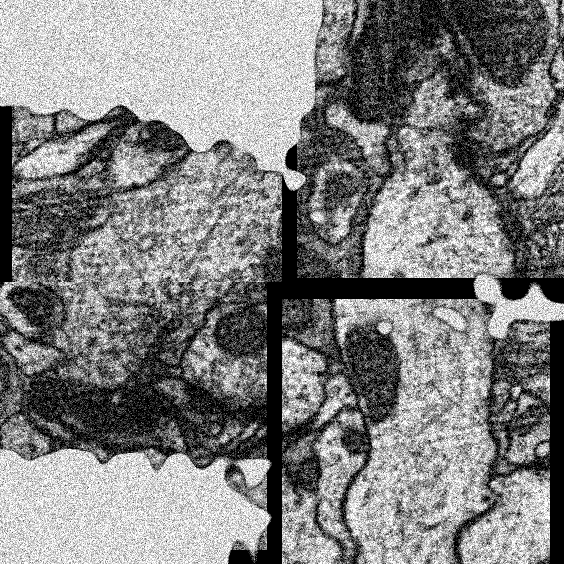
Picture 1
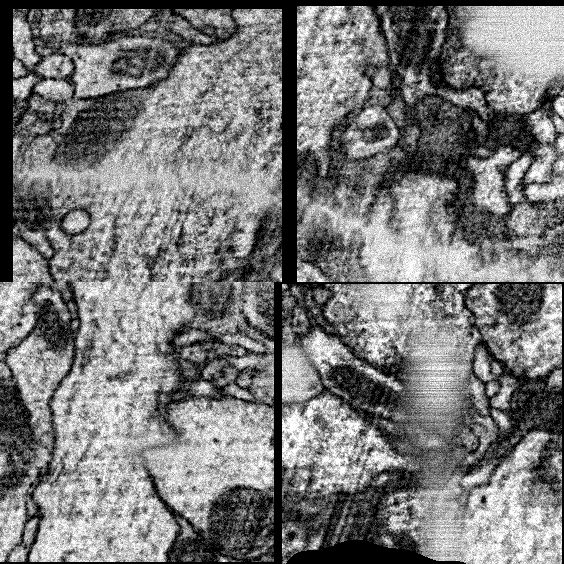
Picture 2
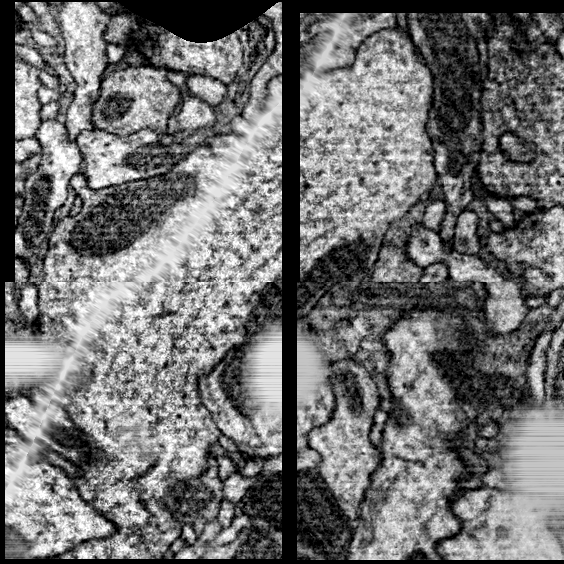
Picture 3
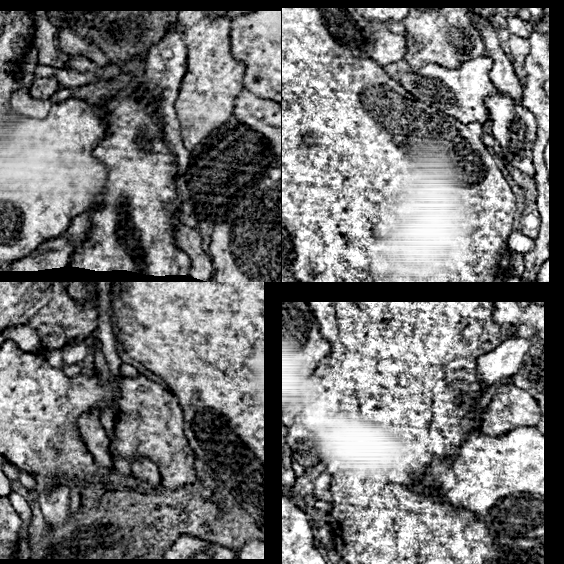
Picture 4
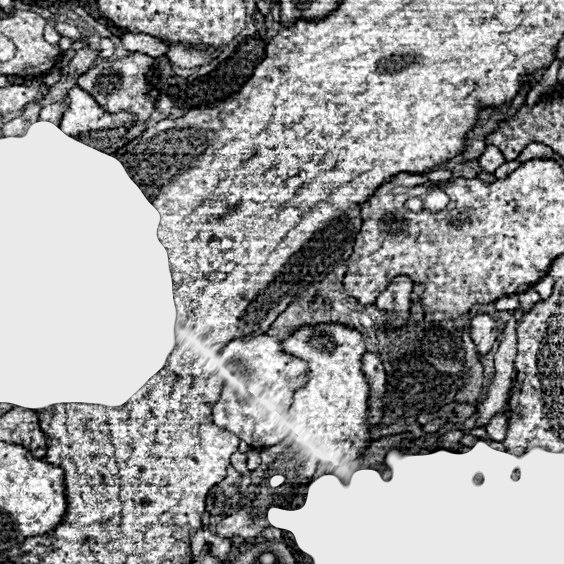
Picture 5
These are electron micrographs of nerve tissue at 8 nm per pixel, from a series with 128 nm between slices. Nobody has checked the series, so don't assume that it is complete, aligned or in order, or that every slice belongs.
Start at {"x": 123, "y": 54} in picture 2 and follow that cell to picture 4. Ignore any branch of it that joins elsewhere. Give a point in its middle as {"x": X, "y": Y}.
{"x": 459, "y": 94}

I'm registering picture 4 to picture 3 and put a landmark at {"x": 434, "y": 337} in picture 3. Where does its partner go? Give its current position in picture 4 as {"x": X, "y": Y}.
{"x": 112, "y": 512}

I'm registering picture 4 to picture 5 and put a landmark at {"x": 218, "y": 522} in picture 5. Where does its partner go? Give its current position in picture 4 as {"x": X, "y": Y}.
{"x": 306, "y": 477}

